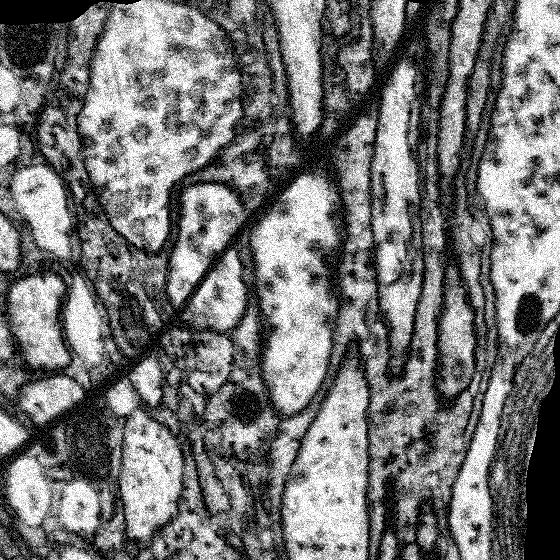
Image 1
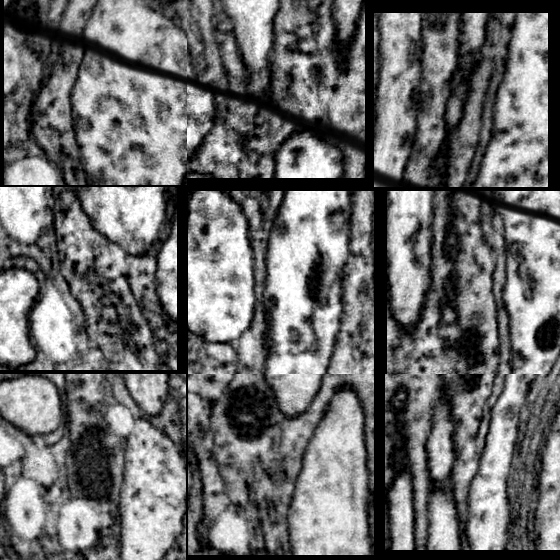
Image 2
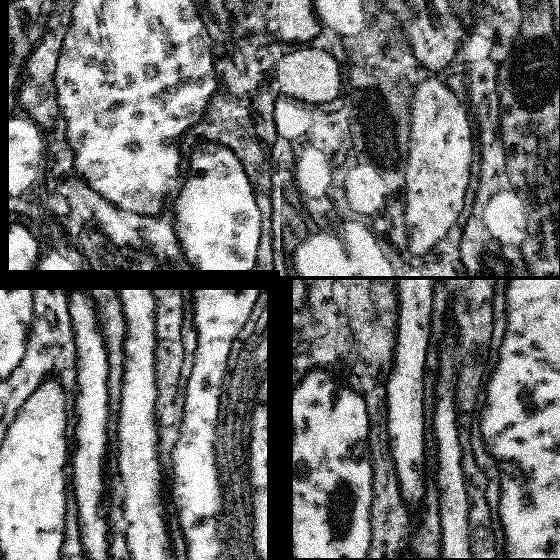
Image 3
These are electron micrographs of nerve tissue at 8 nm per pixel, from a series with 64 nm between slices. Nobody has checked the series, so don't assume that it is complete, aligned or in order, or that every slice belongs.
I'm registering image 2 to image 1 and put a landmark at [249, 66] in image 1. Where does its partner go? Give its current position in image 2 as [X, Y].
[205, 70]

